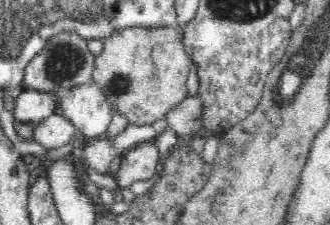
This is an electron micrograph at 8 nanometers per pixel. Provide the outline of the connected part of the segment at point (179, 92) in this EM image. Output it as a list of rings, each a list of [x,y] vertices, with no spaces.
[[[175,27],[124,28],[111,36],[101,38],[103,49],[95,58],[92,83],[107,96],[115,112],[124,116],[129,123],[154,123],[166,117],[188,96],[186,81],[193,67],[182,41],[182,33]]]

